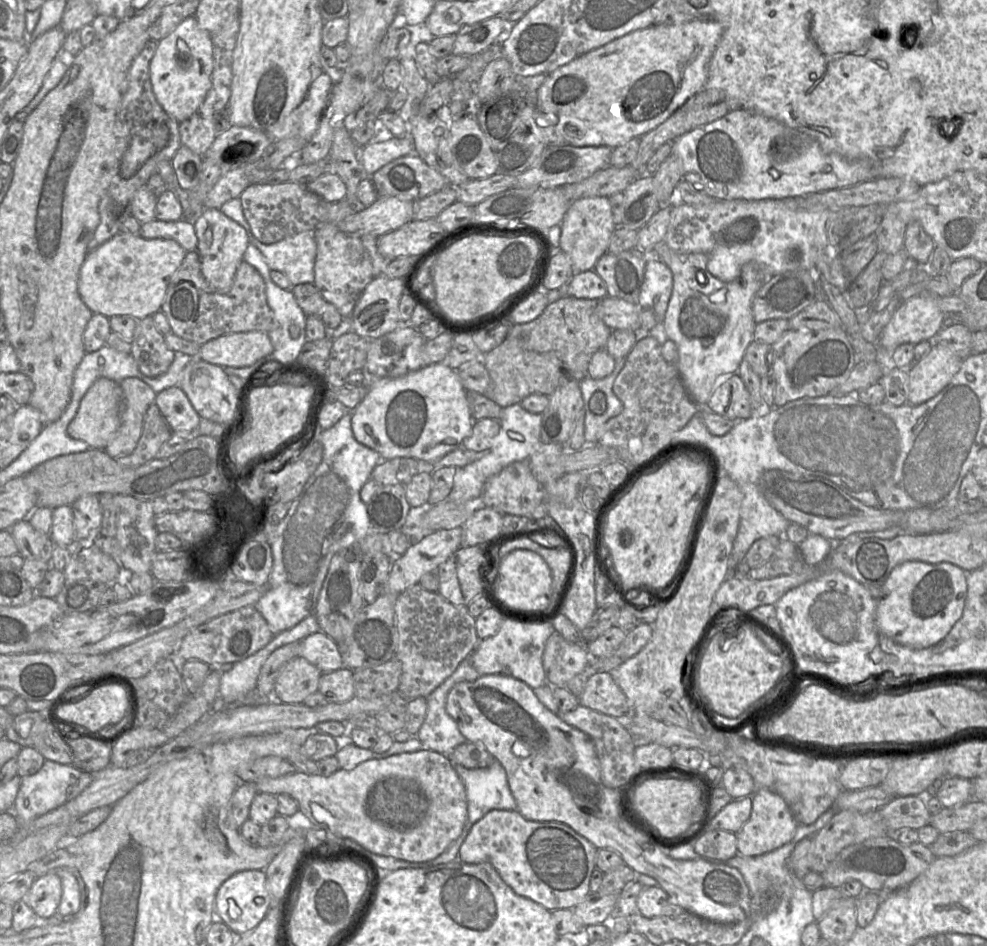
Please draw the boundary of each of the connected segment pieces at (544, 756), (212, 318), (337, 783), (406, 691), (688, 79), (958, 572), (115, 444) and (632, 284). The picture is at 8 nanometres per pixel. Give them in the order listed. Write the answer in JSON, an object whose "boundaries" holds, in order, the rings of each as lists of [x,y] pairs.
{"boundaries":[[[[481,675],[473,682],[457,683],[450,690],[446,701],[447,713],[455,720],[467,741],[483,744],[503,765],[517,811],[531,821],[564,823],[598,850],[616,851],[636,874],[646,874],[657,880],[658,886],[668,893],[671,902],[701,918],[724,924],[747,919],[751,897],[740,871],[725,862],[711,859],[673,859],[668,851],[654,845],[643,833],[633,828],[620,813],[619,789],[608,788],[602,782],[600,762],[592,739],[547,709],[533,690],[523,681],[509,675]]],[[[196,250],[186,252],[168,285],[161,311],[166,315],[174,334],[199,345],[229,333],[253,330],[269,332],[273,323],[265,282],[252,265],[241,261],[230,291],[218,293],[211,289],[203,277],[200,256]]],[[[429,749],[367,760],[351,770],[339,769],[329,776],[295,771],[277,778],[248,782],[254,784],[257,792],[293,797],[312,828],[349,838],[371,853],[408,862],[432,860],[443,853],[462,834],[468,816],[465,786],[453,763],[447,756]]],[[[419,583],[413,584],[396,599],[394,605],[398,644],[394,658],[401,663],[398,687],[403,701],[429,696],[476,648],[476,619],[467,606],[452,604],[438,592],[430,592]]],[[[706,17],[696,18],[675,25],[652,25],[630,32],[573,59],[550,74],[547,74],[544,83],[537,90],[537,108],[544,112],[553,113],[558,117],[558,130],[563,138],[566,139],[559,146],[607,146],[612,149],[617,148],[633,138],[641,138],[646,133],[658,127],[676,110],[683,106],[688,99],[705,88],[704,85],[708,77],[709,62],[721,40],[723,32],[722,24]]],[[[907,561],[891,571],[882,587],[885,595],[876,599],[875,623],[878,630],[897,644],[911,649],[924,649],[945,638],[962,616],[967,596],[967,573],[950,563]]],[[[137,377],[125,378],[120,385],[125,397],[121,424],[104,449],[115,459],[134,451],[142,434],[146,412],[157,396],[147,383]]],[[[634,248],[619,254],[606,252],[594,271],[605,282],[607,296],[638,303],[647,260],[647,254]]]]}

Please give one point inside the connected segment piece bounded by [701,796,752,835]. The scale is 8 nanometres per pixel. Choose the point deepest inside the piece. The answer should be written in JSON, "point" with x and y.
{"point":[732,817]}

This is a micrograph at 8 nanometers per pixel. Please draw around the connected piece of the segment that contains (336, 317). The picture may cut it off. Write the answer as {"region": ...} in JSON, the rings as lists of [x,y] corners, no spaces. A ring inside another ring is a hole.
{"region":[[[314,283],[295,285],[292,293],[303,312],[321,319],[328,331],[335,330],[340,325],[343,316],[323,298]]]}

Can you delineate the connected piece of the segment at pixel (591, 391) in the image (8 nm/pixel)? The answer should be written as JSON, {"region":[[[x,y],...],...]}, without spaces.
{"region":[[[615,359],[614,370],[605,378],[592,379],[587,376],[579,381],[584,402],[584,436],[587,443],[599,444],[605,423],[623,410],[623,403],[613,392],[613,384],[625,360]]]}

